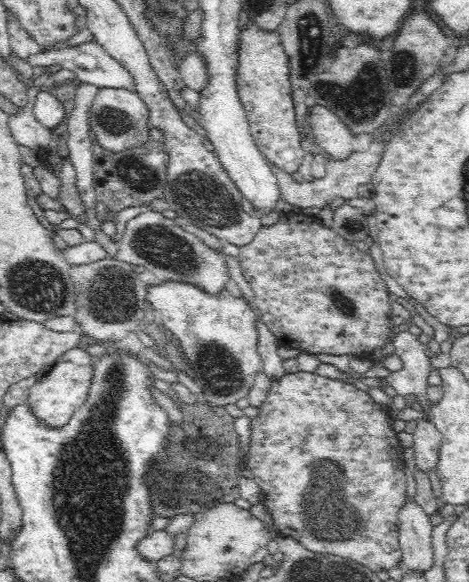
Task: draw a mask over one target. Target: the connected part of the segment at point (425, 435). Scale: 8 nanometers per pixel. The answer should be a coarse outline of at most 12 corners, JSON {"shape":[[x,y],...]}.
{"shape":[[415,420],[412,446],[419,471],[434,472],[441,433]]}

